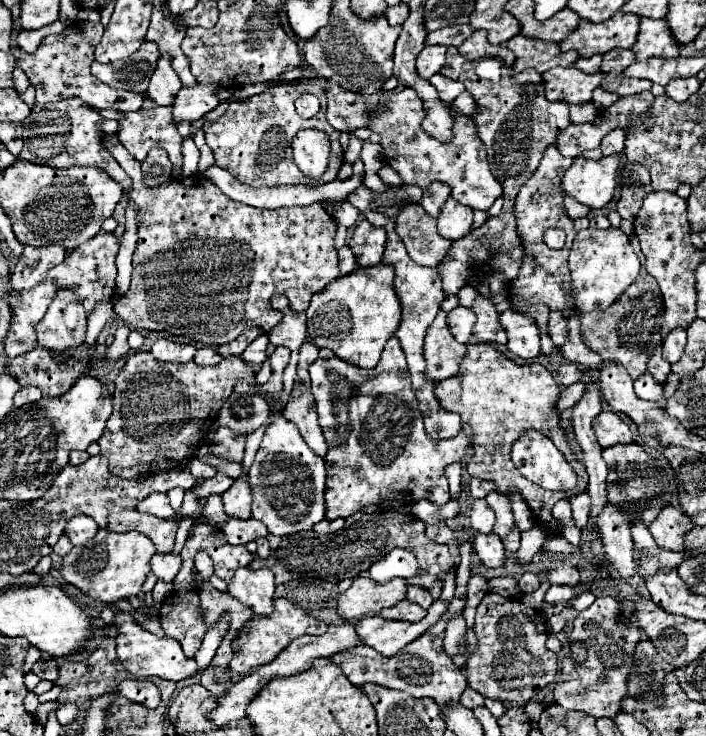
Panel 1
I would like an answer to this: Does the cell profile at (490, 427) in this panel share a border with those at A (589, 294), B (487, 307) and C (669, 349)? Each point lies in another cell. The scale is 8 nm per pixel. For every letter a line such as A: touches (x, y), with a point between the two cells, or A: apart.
A: apart
B: touches (483, 342)
C: apart

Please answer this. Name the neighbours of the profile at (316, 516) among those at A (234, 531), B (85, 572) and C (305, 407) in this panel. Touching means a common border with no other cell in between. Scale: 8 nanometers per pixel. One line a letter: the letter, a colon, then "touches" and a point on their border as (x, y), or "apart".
A: touches (262, 523)
B: apart
C: touches (301, 435)

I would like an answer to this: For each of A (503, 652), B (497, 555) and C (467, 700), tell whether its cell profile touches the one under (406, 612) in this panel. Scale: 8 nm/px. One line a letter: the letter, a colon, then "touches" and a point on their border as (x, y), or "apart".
A: apart
B: apart
C: apart

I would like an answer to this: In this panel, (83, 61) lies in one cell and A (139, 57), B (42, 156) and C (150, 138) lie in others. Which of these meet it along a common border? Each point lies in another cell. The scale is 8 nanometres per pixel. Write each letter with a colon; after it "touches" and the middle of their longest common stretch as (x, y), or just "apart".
A: touches (110, 84)
B: touches (69, 97)
C: touches (136, 109)

